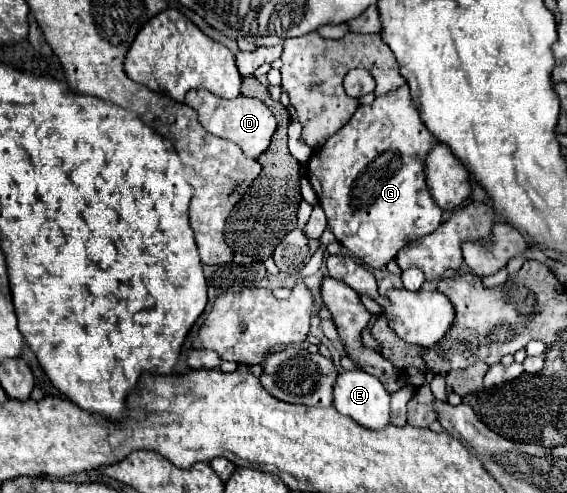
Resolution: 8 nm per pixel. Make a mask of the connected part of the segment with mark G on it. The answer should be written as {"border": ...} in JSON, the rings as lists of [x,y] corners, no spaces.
{"border":[[[402,85],[388,95],[380,95],[372,105],[360,105],[352,119],[334,133],[306,167],[306,177],[314,187],[318,201],[326,213],[328,229],[336,235],[354,259],[368,269],[384,269],[396,253],[418,237],[434,233],[442,223],[442,209],[434,203],[424,181],[424,159],[432,145],[438,141],[424,129],[420,115],[412,103],[408,85]]]}

